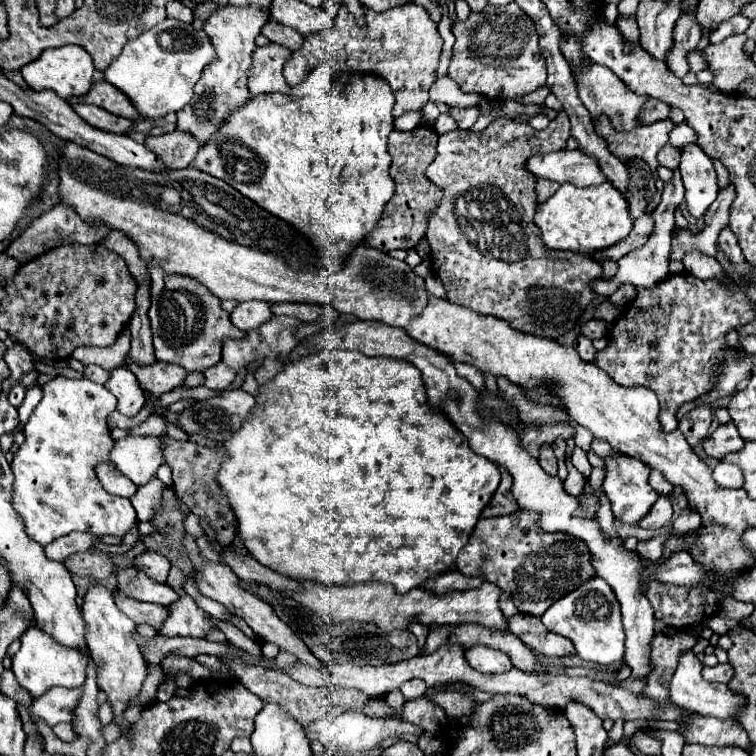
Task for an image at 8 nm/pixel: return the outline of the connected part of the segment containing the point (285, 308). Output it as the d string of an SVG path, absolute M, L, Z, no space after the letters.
M270 303L270 311L276 317L296 317L306 323L322 319L322 307L314 303Z

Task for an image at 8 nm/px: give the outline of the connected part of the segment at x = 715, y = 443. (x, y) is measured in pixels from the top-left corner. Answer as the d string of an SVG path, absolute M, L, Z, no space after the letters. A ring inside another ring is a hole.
M734 423L720 425L706 441L704 441L704 451L712 459L724 459L728 453L740 451L744 447L742 437L738 437L738 431L734 429Z

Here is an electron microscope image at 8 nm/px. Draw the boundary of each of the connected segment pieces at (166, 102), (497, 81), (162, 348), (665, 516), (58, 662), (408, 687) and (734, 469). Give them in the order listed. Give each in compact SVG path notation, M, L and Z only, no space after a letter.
M166 19L138 39L128 41L122 53L106 67L104 79L120 89L144 119L160 119L190 103L202 67L214 57L214 47L204 31L196 31L190 23Z
M512 1L512 3L500 5L500 7L486 5L478 13L470 11L466 21L456 19L452 23L452 33L458 41L458 51L454 51L454 55L452 55L448 77L458 83L460 91L478 93L478 95L484 95L486 99L494 99L494 101L504 101L504 99L524 97L546 83L546 59L540 53L534 21L530 21L530 17L526 17L526 13L518 7L518 3Z
M166 275L164 291L158 297L152 297L148 309L152 335L154 335L154 355L156 361L174 363L192 371L204 371L220 361L220 351L224 339L244 339L246 333L230 325L230 315L222 311L220 299L214 297L204 285L184 275Z
M660 497L650 509L648 517L640 521L640 527L642 529L662 529L670 523L670 519L672 519L672 503L668 497Z
M36 625L28 627L22 637L20 637L22 647L18 649L18 653L12 659L12 671L16 673L18 683L28 689L32 693L32 697L40 697L44 695L50 687L66 687L66 689L74 689L74 687L82 687L86 681L86 667L88 667L88 653L82 649L74 649L74 647L66 647L60 645L58 641L52 639L52 635L48 635L42 629L36 629Z
M422 679L406 681L406 685L402 685L402 687L400 687L400 691L402 691L402 695L404 695L404 699L406 699L406 701L410 701L410 699L416 699L416 697L424 695L424 693L426 693L426 689L428 689L428 685L426 685Z
M720 461L714 469L714 479L722 487L742 487L744 485L744 475L738 465Z

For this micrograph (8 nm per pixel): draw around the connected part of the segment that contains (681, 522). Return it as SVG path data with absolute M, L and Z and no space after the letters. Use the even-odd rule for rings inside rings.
M688 507L674 521L673 529L676 533L682 534L691 530L696 530L701 525L701 517L698 513L691 511Z

